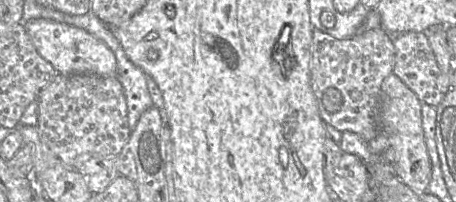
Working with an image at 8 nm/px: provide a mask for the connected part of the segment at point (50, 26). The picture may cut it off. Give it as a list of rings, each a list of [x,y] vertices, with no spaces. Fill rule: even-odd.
[[[43,18],[32,19],[23,24],[37,52],[54,67],[58,74],[116,76],[117,61],[113,51],[85,30]]]

